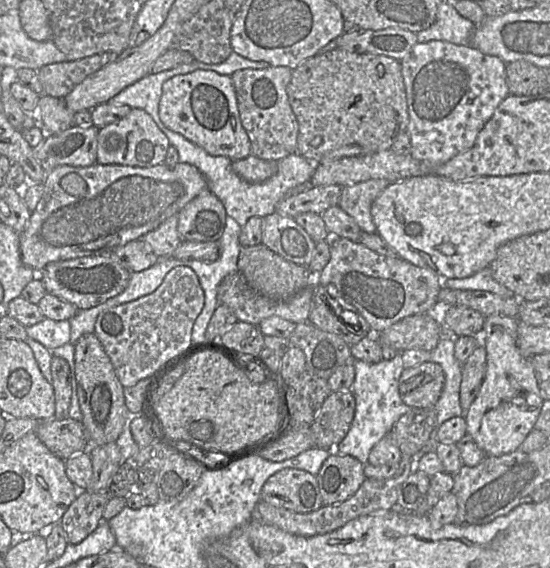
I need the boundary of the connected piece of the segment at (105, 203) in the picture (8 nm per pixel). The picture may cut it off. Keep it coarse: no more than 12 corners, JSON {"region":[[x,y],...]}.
{"region":[[188,163],[57,166],[22,262],[142,238],[207,188]]}

